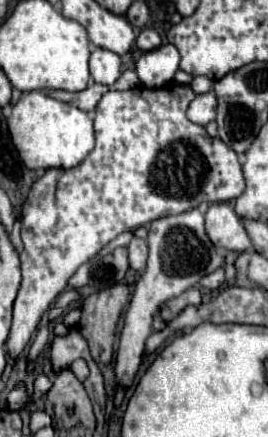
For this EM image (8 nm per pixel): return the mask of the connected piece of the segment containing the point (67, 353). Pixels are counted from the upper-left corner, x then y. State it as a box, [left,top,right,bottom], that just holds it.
[50,329,100,373]

